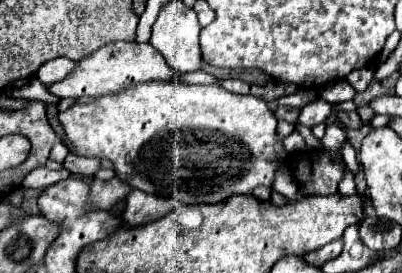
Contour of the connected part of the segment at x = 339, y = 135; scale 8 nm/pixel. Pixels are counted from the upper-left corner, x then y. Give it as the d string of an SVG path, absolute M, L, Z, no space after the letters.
M331 124L331 126L327 126L327 132L325 132L325 136L323 136L321 142L323 142L323 146L325 146L327 150L341 152L341 150L343 150L343 144L347 142L347 134L345 134L339 126Z

